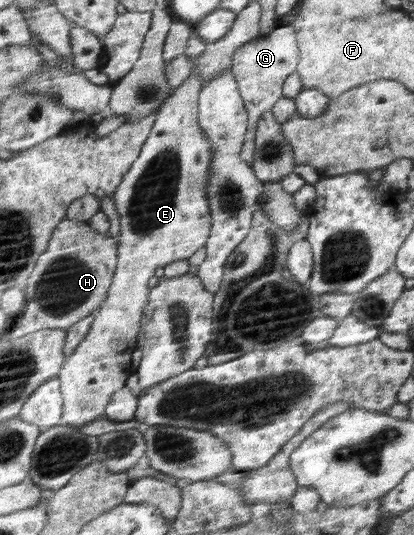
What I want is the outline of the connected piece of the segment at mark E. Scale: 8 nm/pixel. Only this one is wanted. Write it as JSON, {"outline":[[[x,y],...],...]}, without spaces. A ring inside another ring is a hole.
{"outline":[[[194,29],[185,55],[191,57],[195,70],[161,106],[140,159],[117,189],[115,198],[122,233],[120,263],[109,298],[97,311],[88,338],[77,353],[68,358],[61,371],[65,398],[63,425],[79,429],[107,415],[113,397],[137,372],[134,354],[139,349],[138,339],[155,272],[178,260],[193,258],[212,238],[214,217],[207,186],[213,164],[213,141],[200,120],[200,96],[208,54],[209,43]]]}

